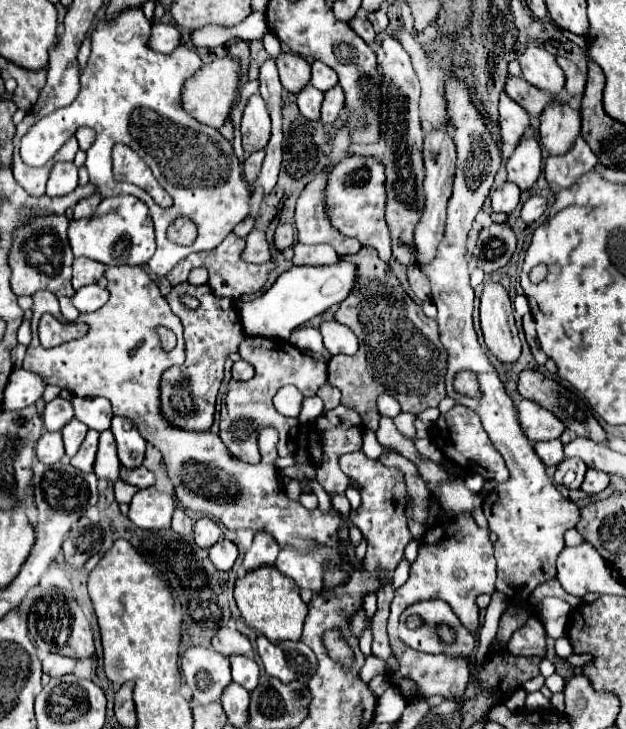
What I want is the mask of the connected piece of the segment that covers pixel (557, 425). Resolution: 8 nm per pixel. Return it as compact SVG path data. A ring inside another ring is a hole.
M526 399L518 403L518 421L524 435L532 443L556 439L564 431L564 423L558 417L554 417L550 411L536 405L534 401L526 401Z

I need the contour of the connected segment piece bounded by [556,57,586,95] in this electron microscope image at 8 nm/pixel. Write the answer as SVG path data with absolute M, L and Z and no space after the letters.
M558 57L556 61L558 61L558 65L562 67L562 71L566 75L566 91L568 91L568 95L580 95L584 91L584 85L586 85L586 73L580 71L572 61L568 61L564 57Z

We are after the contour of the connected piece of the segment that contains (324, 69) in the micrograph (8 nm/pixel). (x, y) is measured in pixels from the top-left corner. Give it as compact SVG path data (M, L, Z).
M314 61L312 63L312 77L310 83L320 89L320 91L328 91L330 87L334 87L338 83L338 75L322 61Z

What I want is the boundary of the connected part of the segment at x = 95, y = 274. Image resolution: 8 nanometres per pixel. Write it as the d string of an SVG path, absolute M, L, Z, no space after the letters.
M88 257L74 259L74 275L72 275L74 289L98 283L100 277L104 275L104 271L106 271L106 267L102 263L98 263L98 261L92 261Z

